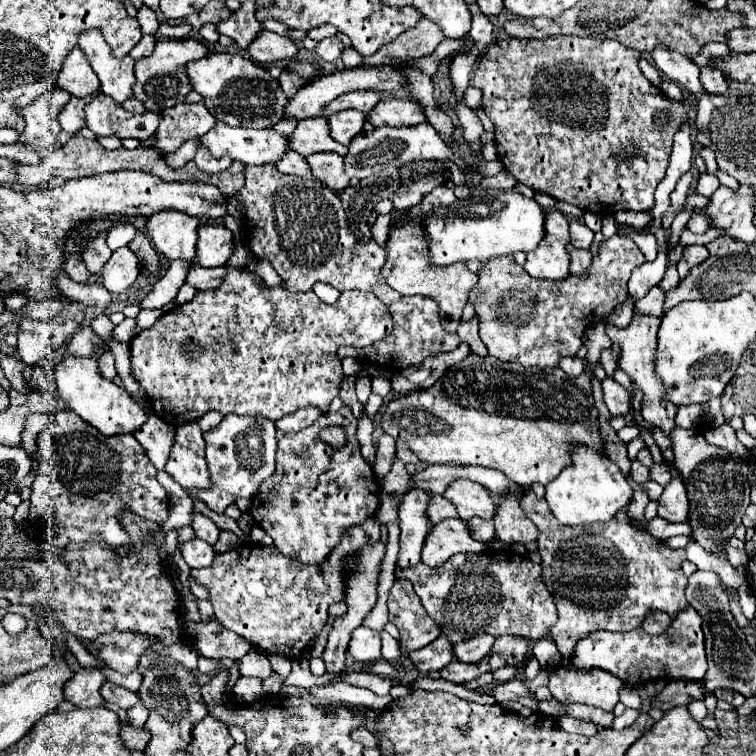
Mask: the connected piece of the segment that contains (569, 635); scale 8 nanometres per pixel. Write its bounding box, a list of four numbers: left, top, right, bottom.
[521,492,689,658]

